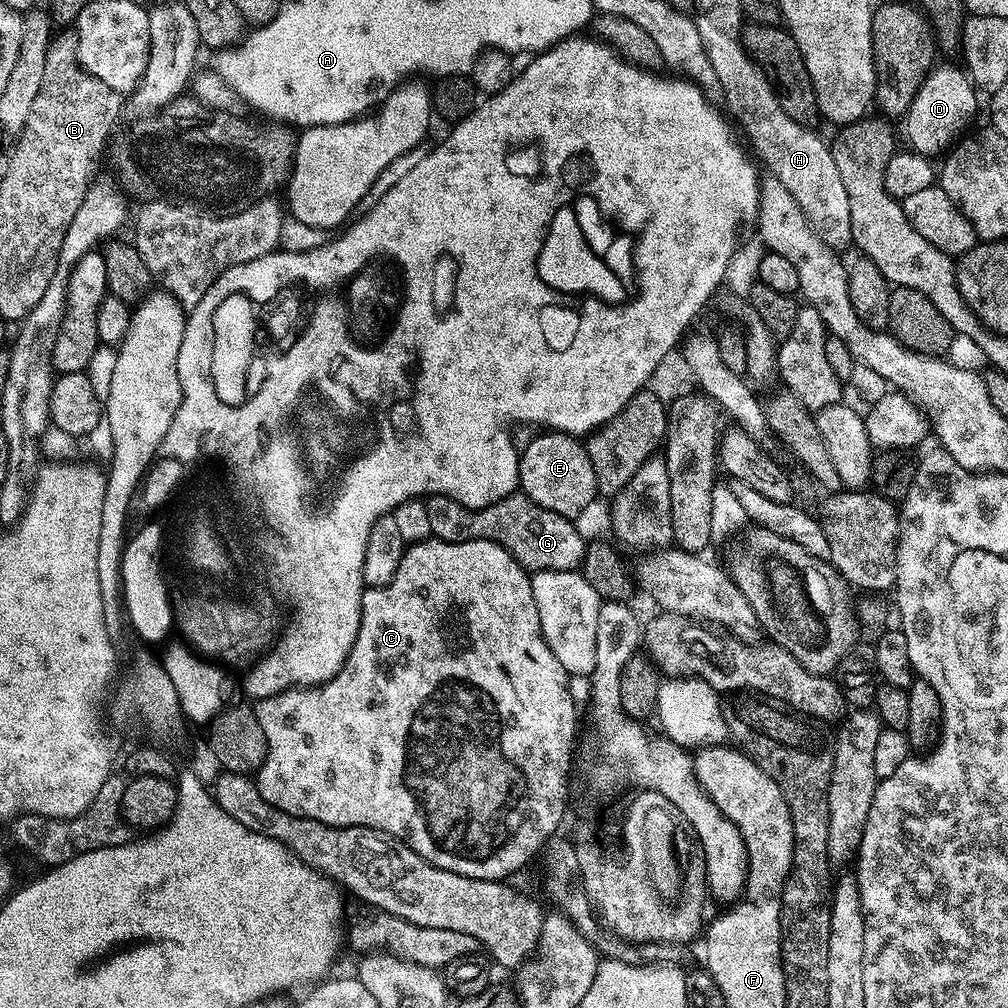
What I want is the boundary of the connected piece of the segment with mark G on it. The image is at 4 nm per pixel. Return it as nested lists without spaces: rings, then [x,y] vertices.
[[[517,490],[511,496],[502,498],[485,508],[467,508],[449,496],[430,496],[424,500],[426,515],[430,521],[432,536],[446,542],[466,542],[467,540],[489,540],[502,546],[529,573],[534,572],[570,572],[579,569],[584,563],[586,540],[580,537],[580,532],[573,521],[565,516],[554,514],[542,506],[538,506],[523,492]]]

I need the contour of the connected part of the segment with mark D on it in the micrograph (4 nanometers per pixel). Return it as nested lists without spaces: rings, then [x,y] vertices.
[[[935,67],[919,88],[904,118],[911,149],[932,158],[953,147],[974,120],[978,108],[976,96],[978,92],[971,77],[961,67]]]

